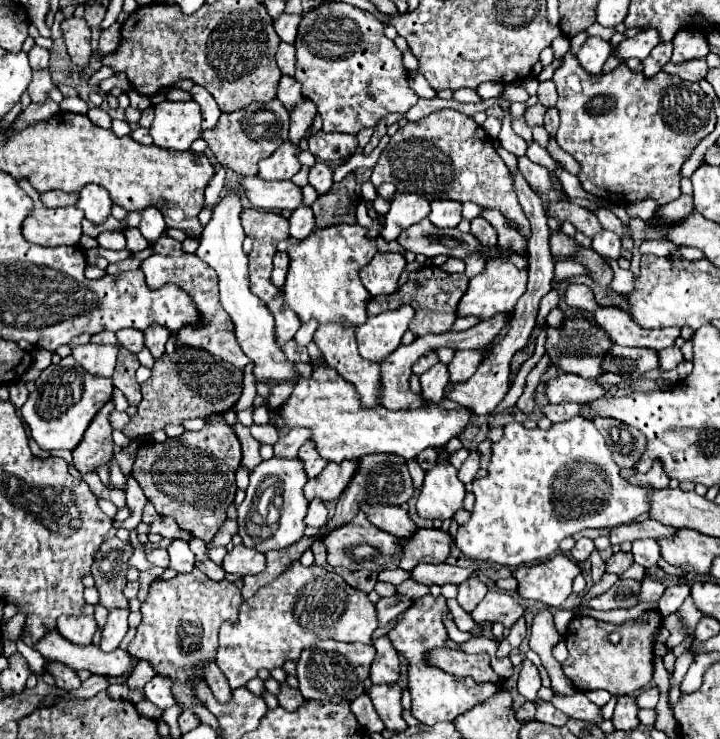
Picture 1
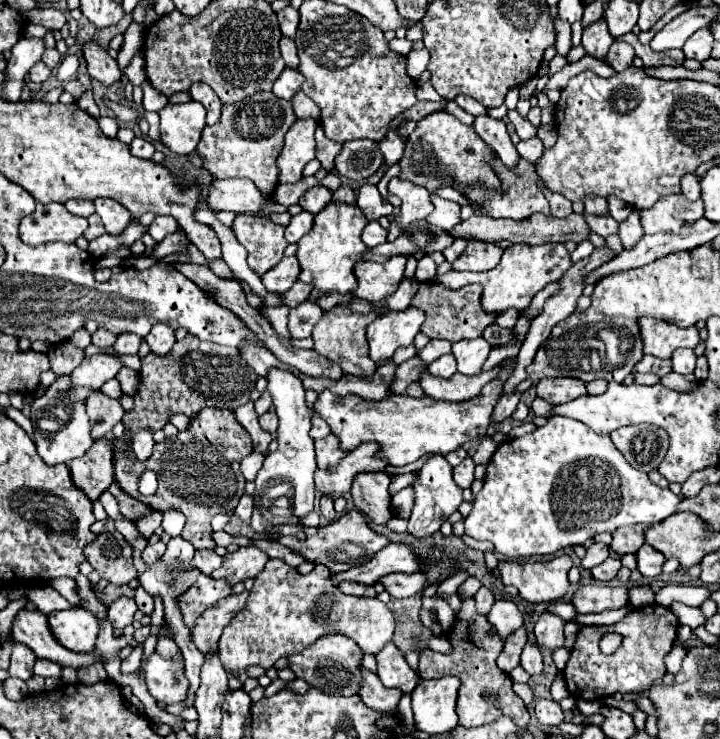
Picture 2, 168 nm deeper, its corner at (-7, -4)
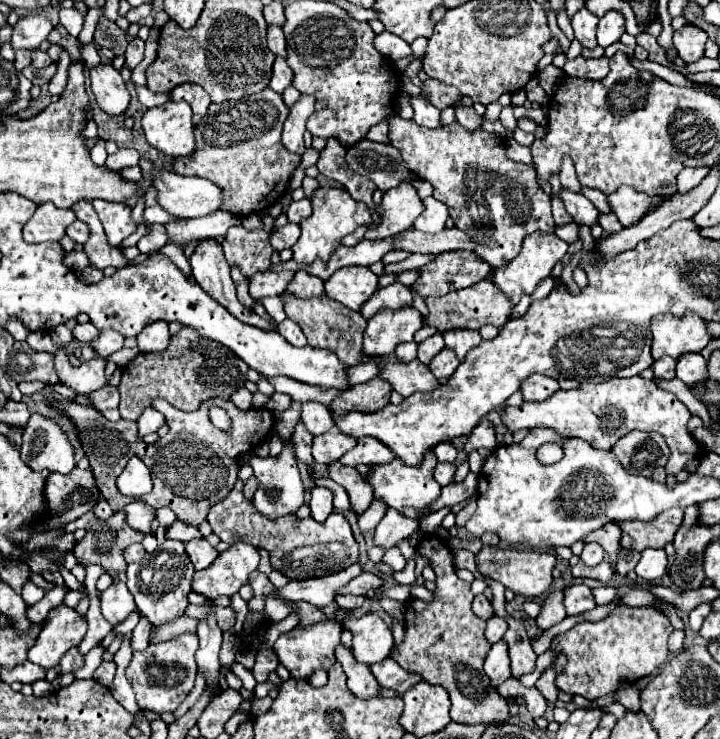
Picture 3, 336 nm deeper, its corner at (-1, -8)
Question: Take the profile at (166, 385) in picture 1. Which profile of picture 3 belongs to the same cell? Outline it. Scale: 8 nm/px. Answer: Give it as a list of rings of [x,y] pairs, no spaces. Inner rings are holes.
[[[182,328],[170,338],[170,344],[164,352],[138,354],[130,364],[124,366],[122,382],[118,386],[122,394],[118,410],[124,420],[138,420],[140,414],[152,406],[152,400],[162,398],[178,410],[194,412],[210,398],[228,400],[240,386],[246,384],[248,370],[250,368],[246,368],[246,362],[234,356],[230,348],[222,348],[222,344],[214,344],[212,340],[202,340],[198,332]]]

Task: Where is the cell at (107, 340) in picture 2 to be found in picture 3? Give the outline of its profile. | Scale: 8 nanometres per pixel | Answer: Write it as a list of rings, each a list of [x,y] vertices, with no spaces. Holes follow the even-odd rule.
[[[78,324],[74,330],[72,330],[74,338],[76,340],[82,340],[82,342],[90,342],[90,340],[96,340],[98,336],[98,328],[94,324]]]

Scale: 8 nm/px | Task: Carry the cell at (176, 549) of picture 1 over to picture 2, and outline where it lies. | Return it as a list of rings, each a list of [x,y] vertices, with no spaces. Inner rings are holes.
[[[176,536],[166,544],[166,552],[160,556],[160,560],[156,560],[154,564],[148,566],[148,570],[144,574],[138,576],[138,584],[152,596],[152,598],[160,598],[164,604],[164,622],[168,624],[174,642],[178,644],[178,648],[182,650],[184,656],[184,668],[186,668],[186,678],[190,680],[190,690],[188,690],[188,700],[184,700],[186,706],[194,704],[194,694],[198,690],[200,684],[200,666],[204,664],[204,654],[194,646],[194,642],[190,640],[190,630],[184,626],[182,616],[180,616],[180,608],[178,608],[178,598],[196,582],[200,570],[194,566],[192,562],[194,558],[194,548],[192,544],[188,544],[184,538]]]

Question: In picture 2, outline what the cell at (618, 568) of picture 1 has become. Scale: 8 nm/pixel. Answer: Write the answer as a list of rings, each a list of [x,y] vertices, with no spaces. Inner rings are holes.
[[[608,558],[608,560],[604,560],[602,564],[598,564],[596,568],[592,568],[590,572],[592,572],[592,576],[594,576],[596,580],[600,580],[600,582],[608,582],[608,580],[616,578],[620,566],[622,566],[622,564],[620,564],[618,558]]]

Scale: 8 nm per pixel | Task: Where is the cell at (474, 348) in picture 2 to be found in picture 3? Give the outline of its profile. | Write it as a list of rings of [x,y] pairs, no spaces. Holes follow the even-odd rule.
[[[450,330],[444,334],[444,342],[446,342],[446,348],[454,350],[458,360],[462,362],[466,354],[482,342],[482,338],[478,330]]]

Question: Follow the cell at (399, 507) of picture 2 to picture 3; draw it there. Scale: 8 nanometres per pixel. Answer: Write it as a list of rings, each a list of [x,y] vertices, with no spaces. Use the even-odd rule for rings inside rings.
[[[388,508],[386,516],[376,526],[374,544],[384,546],[384,548],[392,548],[394,544],[406,540],[410,536],[410,532],[414,532],[414,528],[418,528],[418,524],[414,524],[412,518],[400,514],[394,508]]]

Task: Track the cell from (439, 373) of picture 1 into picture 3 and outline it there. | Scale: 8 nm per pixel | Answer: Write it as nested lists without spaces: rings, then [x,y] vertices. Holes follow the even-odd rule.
[[[444,348],[440,354],[436,354],[434,358],[432,358],[432,362],[430,362],[430,370],[434,372],[434,376],[438,376],[440,380],[442,378],[450,378],[454,372],[456,372],[456,368],[458,368],[458,358],[454,356],[454,352],[450,352],[448,348]]]

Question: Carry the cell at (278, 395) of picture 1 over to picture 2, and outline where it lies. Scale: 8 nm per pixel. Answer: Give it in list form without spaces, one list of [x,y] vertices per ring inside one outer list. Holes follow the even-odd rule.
[[[270,370],[268,374],[268,390],[272,392],[272,400],[280,418],[278,426],[278,450],[268,454],[262,470],[256,476],[256,492],[254,492],[254,514],[250,526],[256,532],[264,532],[266,528],[274,536],[294,536],[300,524],[300,518],[314,510],[314,440],[308,436],[310,432],[310,410],[304,402],[304,388],[300,378],[284,370]]]

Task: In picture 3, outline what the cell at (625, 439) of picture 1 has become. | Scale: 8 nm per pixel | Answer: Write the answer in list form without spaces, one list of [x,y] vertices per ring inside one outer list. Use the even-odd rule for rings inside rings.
[[[632,430],[614,444],[612,454],[616,454],[630,474],[650,478],[656,466],[668,462],[670,450],[658,432]]]

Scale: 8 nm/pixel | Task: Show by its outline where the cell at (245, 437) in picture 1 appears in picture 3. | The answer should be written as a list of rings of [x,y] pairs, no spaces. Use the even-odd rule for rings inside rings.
[[[242,386],[242,388],[238,388],[238,390],[232,394],[232,402],[238,404],[240,410],[250,410],[250,406],[252,406],[252,394]]]

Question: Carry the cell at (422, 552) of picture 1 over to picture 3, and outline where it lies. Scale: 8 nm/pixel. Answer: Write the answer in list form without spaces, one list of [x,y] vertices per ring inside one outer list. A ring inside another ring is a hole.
[[[356,562],[350,568],[340,570],[336,574],[330,574],[330,576],[324,576],[324,578],[290,580],[284,588],[278,590],[278,594],[280,594],[280,598],[290,600],[290,602],[304,600],[314,606],[326,606],[336,598],[336,594],[342,586],[346,586],[352,578],[356,578],[362,572],[364,572],[362,564]]]

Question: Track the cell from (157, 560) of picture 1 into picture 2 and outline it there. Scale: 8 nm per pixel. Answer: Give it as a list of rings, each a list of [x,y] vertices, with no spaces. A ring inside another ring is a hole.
[[[156,542],[156,544],[146,544],[146,548],[142,550],[142,560],[146,564],[152,564],[154,560],[158,560],[162,554],[164,554],[164,544],[162,542]]]

